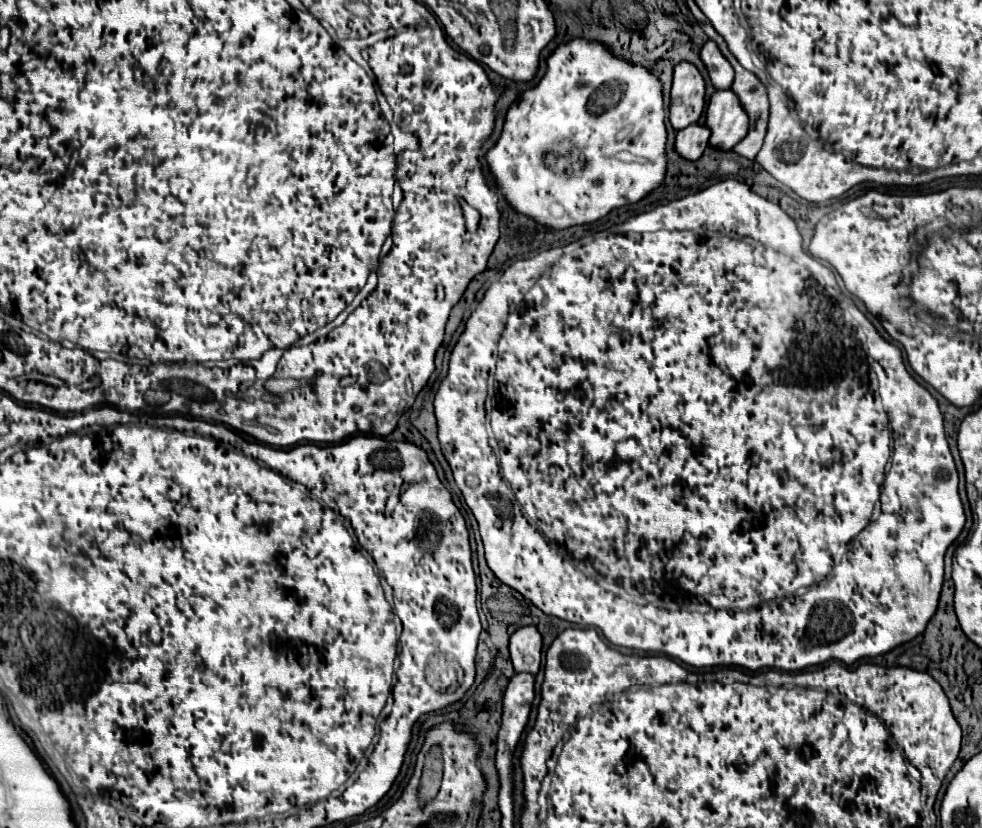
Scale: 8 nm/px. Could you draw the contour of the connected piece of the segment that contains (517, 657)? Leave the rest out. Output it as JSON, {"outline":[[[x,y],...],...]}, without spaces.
{"outline":[[[522,626],[512,634],[510,658],[516,672],[538,672],[542,660],[542,634],[536,626]]]}

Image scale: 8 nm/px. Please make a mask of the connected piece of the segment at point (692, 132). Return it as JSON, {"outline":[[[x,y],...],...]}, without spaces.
{"outline":[[[694,124],[684,130],[678,130],[676,134],[676,150],[686,160],[698,160],[704,154],[704,148],[708,146],[710,130],[706,126]]]}

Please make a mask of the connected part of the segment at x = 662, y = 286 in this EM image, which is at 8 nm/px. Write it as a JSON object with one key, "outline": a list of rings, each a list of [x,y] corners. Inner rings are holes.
{"outline":[[[724,180],[724,182],[718,182],[702,192],[690,194],[682,200],[657,206],[656,210],[632,217],[622,224],[616,232],[596,234],[596,236],[590,236],[586,240],[577,241],[574,241],[574,244],[570,244],[570,246],[547,248],[546,251],[542,250],[532,258],[516,260],[518,264],[512,262],[503,272],[502,278],[492,284],[488,294],[482,298],[482,302],[476,306],[476,310],[472,312],[472,316],[466,322],[466,330],[462,332],[462,336],[458,338],[458,342],[452,350],[448,376],[442,380],[442,386],[440,386],[436,400],[434,400],[434,412],[438,418],[438,440],[442,446],[442,454],[446,456],[446,460],[452,468],[454,480],[456,480],[460,492],[464,494],[468,508],[472,510],[472,514],[478,520],[480,536],[482,536],[484,552],[486,552],[486,562],[492,568],[492,572],[504,584],[518,590],[526,600],[530,600],[532,604],[536,604],[542,612],[546,612],[550,616],[556,616],[556,618],[562,618],[562,620],[568,620],[568,622],[574,622],[580,626],[596,626],[602,630],[602,634],[614,646],[626,646],[626,648],[634,648],[640,652],[652,652],[652,654],[662,652],[662,654],[666,654],[670,658],[678,658],[684,664],[690,664],[694,668],[742,666],[748,670],[778,668],[784,672],[798,672],[798,670],[804,670],[810,666],[824,664],[832,658],[842,660],[846,664],[852,664],[854,660],[864,658],[864,656],[878,656],[878,654],[890,652],[898,644],[908,642],[908,640],[916,638],[920,632],[924,632],[928,620],[934,616],[936,606],[938,606],[938,598],[940,598],[940,590],[942,590],[942,582],[944,582],[944,554],[946,554],[948,546],[960,536],[964,522],[966,522],[966,514],[964,514],[964,508],[962,508],[962,502],[958,496],[958,472],[956,472],[956,466],[954,466],[954,460],[952,460],[946,436],[944,436],[942,414],[940,414],[940,408],[938,408],[938,402],[934,400],[934,396],[908,374],[908,370],[902,362],[902,352],[894,344],[886,342],[880,334],[876,334],[876,328],[856,308],[852,298],[844,296],[842,290],[836,286],[836,278],[834,278],[832,270],[824,268],[816,258],[810,258],[802,250],[802,238],[796,230],[794,220],[778,204],[772,204],[770,200],[752,192],[744,182]],[[522,260],[536,260],[538,262],[536,280],[528,276],[530,270],[524,264],[520,264]],[[516,300],[522,300],[522,302],[512,308],[510,316],[506,316],[506,312],[510,310],[510,306]],[[495,368],[496,392],[494,392],[494,402],[492,402],[494,408],[490,414],[490,424],[492,424],[492,432],[494,432],[496,440],[500,442],[500,460],[494,454],[494,450],[490,448],[488,434],[486,434],[485,402],[488,395],[488,376]],[[888,430],[892,432],[892,462],[890,462],[890,470],[884,478],[884,466],[890,458],[890,446],[888,446],[890,432]],[[878,496],[880,496],[880,512],[876,518],[872,518],[872,508],[874,508]],[[906,510],[910,510],[910,542],[906,542]]]}

